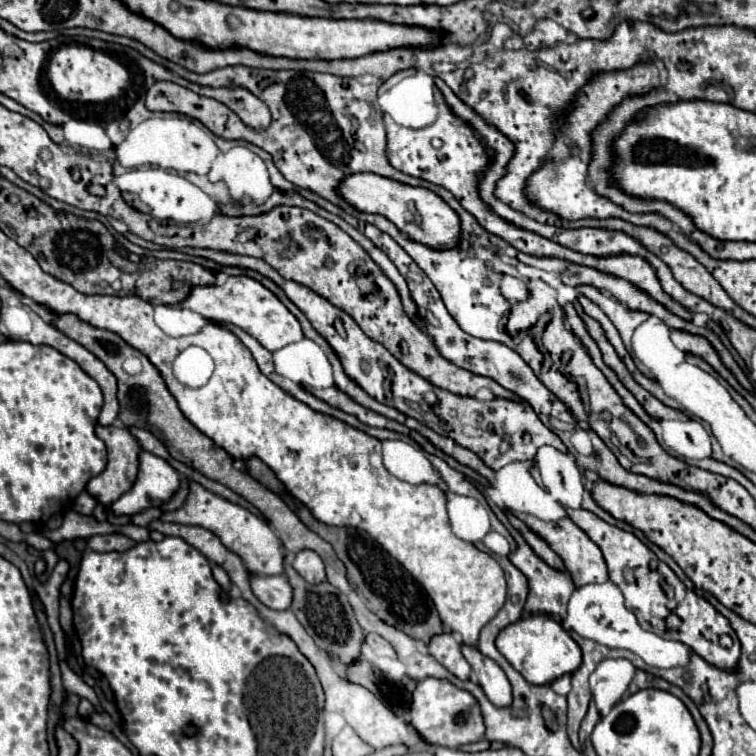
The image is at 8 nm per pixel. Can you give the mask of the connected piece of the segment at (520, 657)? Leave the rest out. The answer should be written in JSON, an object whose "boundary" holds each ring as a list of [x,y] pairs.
{"boundary":[[[532,615],[502,629],[496,639],[496,647],[532,685],[548,685],[566,673],[574,673],[582,663],[582,651],[578,643],[562,629],[560,623],[546,615]]]}

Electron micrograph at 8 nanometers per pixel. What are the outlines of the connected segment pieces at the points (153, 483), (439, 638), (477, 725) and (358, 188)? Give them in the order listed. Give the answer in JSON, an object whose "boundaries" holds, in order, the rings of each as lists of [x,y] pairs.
{"boundaries":[[[[142,449],[138,455],[136,483],[118,501],[114,501],[110,509],[116,515],[134,515],[152,505],[158,507],[166,503],[178,491],[178,487],[178,473],[162,457]]],[[[442,633],[442,635],[436,635],[430,645],[428,645],[428,651],[430,655],[440,663],[444,665],[452,675],[456,675],[458,679],[466,681],[470,679],[470,665],[468,661],[464,659],[462,651],[460,651],[460,641],[454,637],[454,635],[448,635],[448,633]]],[[[442,679],[418,681],[418,687],[412,693],[410,719],[426,741],[442,747],[460,747],[466,743],[474,743],[480,741],[484,735],[478,701],[468,691],[462,691]]],[[[352,173],[338,183],[336,193],[362,213],[384,215],[414,241],[430,243],[430,247],[450,247],[450,243],[458,243],[456,211],[430,189],[412,187],[376,173]]]]}

